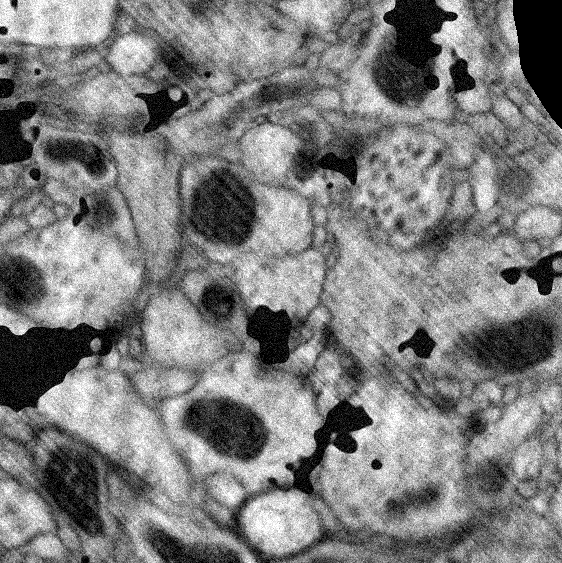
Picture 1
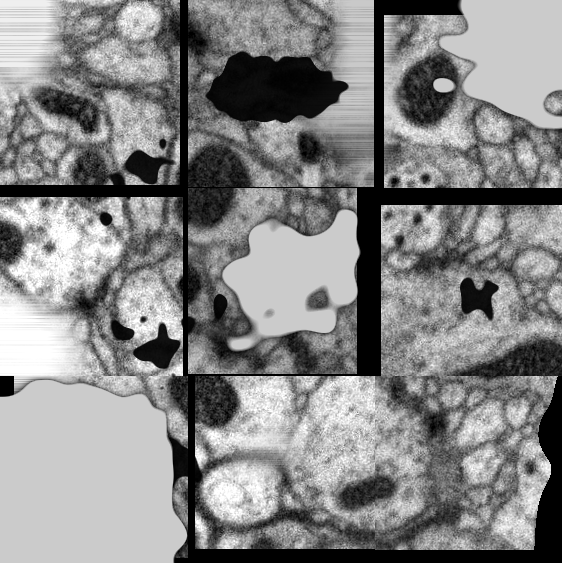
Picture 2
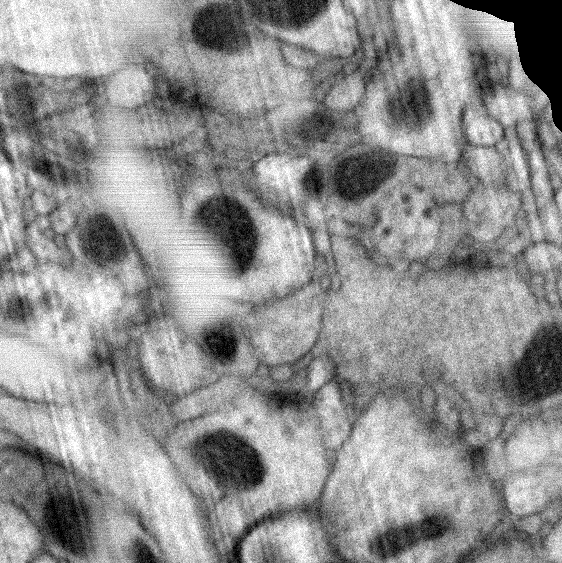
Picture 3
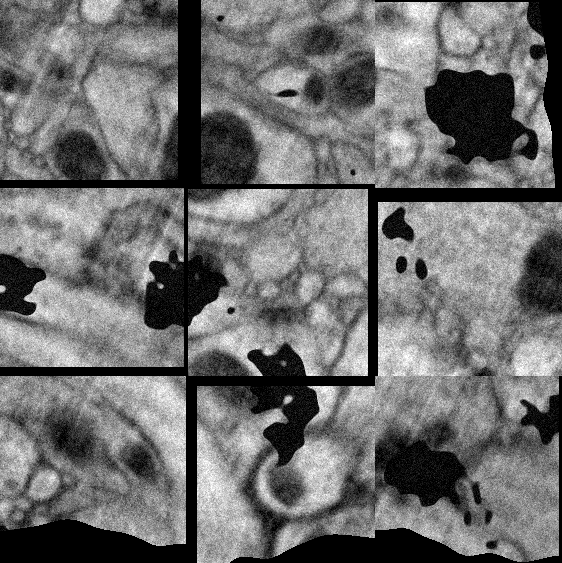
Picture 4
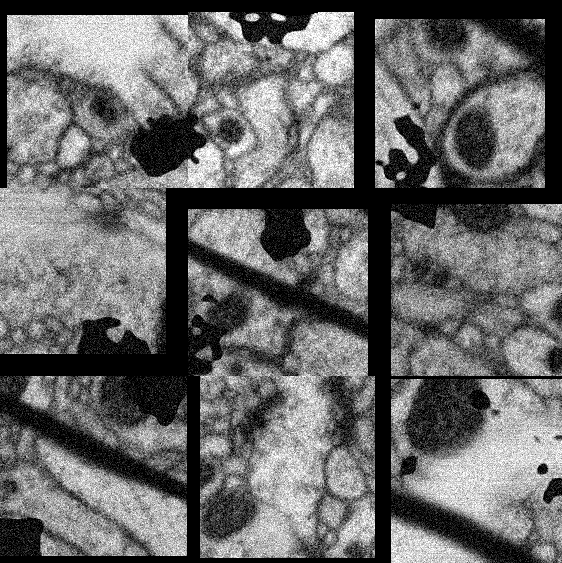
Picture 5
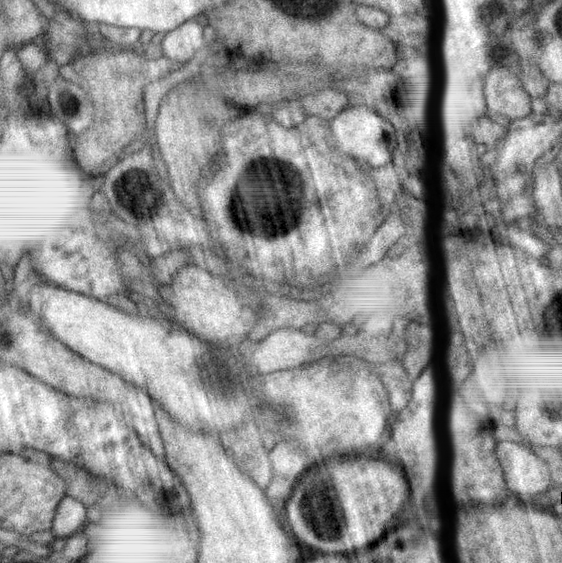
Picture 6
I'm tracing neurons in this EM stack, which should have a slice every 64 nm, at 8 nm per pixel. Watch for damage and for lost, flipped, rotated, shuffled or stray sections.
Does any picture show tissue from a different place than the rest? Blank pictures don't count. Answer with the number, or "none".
none

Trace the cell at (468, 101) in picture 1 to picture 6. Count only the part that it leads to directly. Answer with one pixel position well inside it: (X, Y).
(505, 93)

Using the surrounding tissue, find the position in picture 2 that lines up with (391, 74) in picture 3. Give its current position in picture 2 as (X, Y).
(412, 60)

